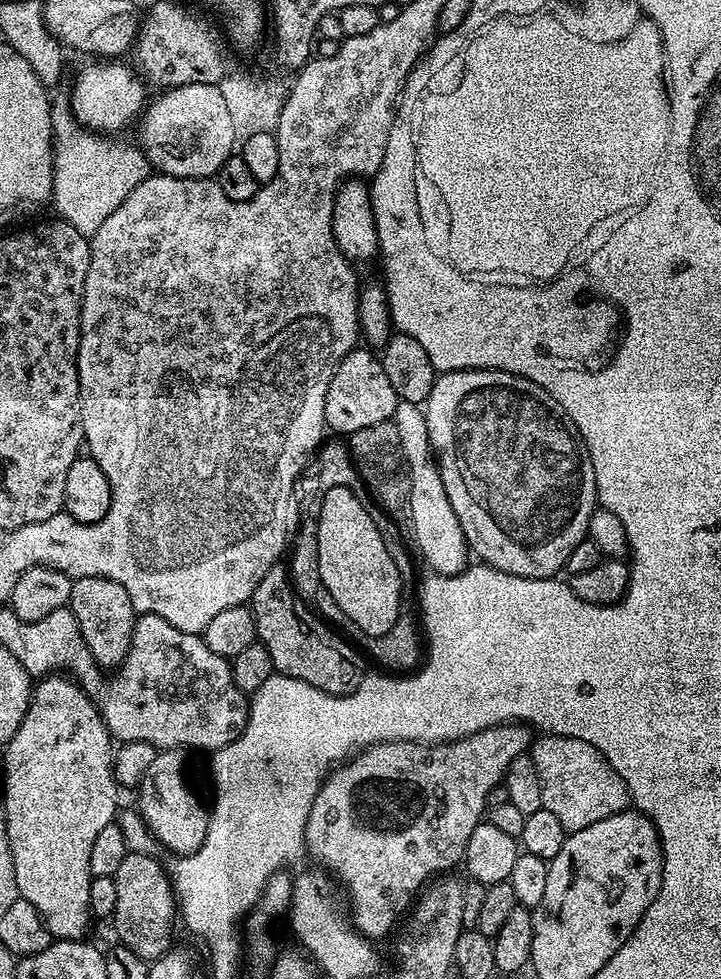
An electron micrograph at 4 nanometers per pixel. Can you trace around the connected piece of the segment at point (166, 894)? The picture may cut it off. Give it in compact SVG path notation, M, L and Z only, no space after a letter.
M129 850L126 858L122 858L122 866L118 866L114 879L118 886L118 903L110 924L116 927L116 936L120 939L117 941L146 962L157 960L173 947L172 931L178 915L178 896L173 881L168 881L163 866L154 857L136 850Z

